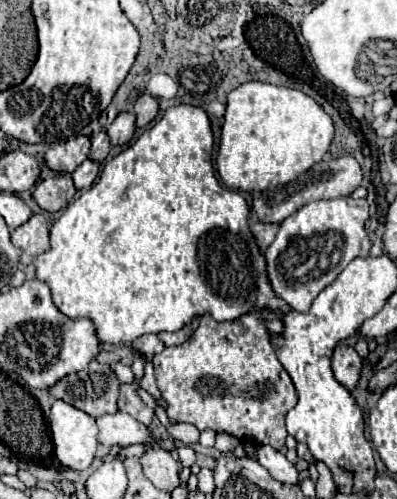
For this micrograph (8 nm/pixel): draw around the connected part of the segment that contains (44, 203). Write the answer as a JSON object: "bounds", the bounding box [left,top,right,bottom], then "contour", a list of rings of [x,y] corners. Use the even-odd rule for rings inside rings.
{"bounds":[32,174,76,212],"contour":[[[58,174],[54,178],[46,178],[36,184],[32,196],[42,210],[58,212],[62,210],[76,194],[70,174]]]}

